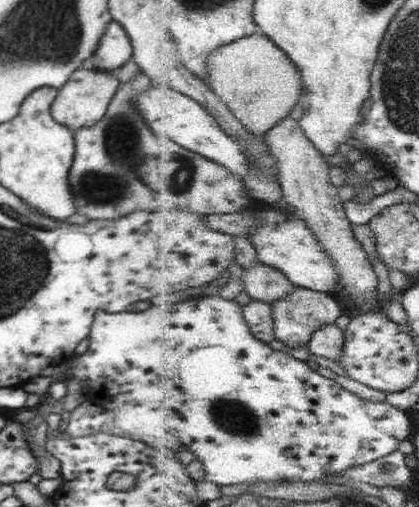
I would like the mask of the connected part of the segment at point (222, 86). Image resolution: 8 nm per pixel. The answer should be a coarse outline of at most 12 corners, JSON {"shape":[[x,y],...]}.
{"shape":[[262,31],[210,55],[206,81],[254,135],[302,99]]}

